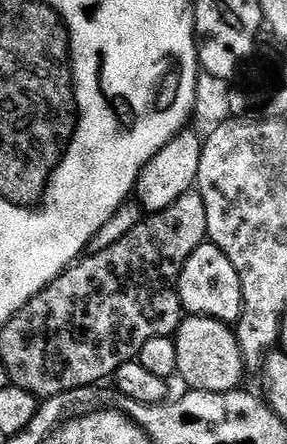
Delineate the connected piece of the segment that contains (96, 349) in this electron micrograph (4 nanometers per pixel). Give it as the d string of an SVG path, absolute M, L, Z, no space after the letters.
M196 191L185 193L176 203L172 203L172 207L168 207L159 213L149 214L139 224L128 231L119 242L113 243L112 246L100 251L99 254L91 253L83 256L81 259L75 260L69 268L61 273L56 280L46 289L46 297L42 301L50 301L48 297L52 295L52 315L40 315L38 327L40 327L40 335L50 335L50 339L40 339L40 349L32 349L32 353L38 353L42 359L42 351L44 357L48 357L48 351L52 351L52 357L56 357L56 367L52 367L52 381L58 381L56 387L64 387L64 393L73 393L76 389L89 390L90 385L98 385L101 381L108 382L115 376L118 368L122 364L133 362L137 358L140 347L144 347L144 343L148 343L148 339L153 337L174 337L178 332L179 325L184 320L184 310L182 308L182 300L178 294L178 280L182 274L184 263L188 259L188 255L192 255L192 251L196 251L196 247L200 247L207 240L206 236L206 212L204 211L204 201L202 196Z

